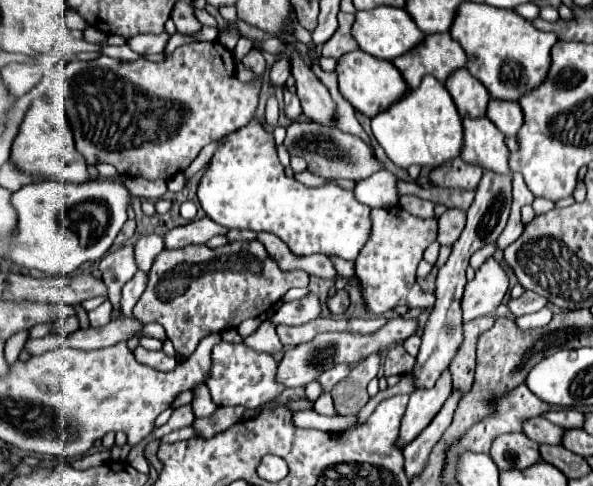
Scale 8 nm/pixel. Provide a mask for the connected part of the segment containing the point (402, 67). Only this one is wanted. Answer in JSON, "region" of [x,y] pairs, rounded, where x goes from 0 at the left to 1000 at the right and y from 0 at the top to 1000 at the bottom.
{"region":[[[720,70],[700,99],[659,128],[683,169],[703,181],[717,152],[730,152],[740,169],[750,169],[764,144],[784,136],[788,115],[761,70]]]}

